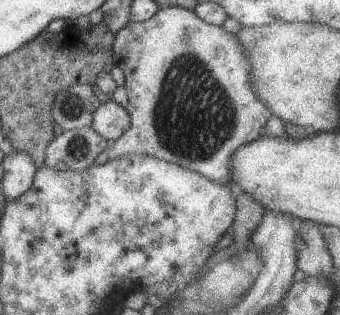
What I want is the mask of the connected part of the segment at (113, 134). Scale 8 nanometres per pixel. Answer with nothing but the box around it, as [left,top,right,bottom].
[90,98,130,141]

